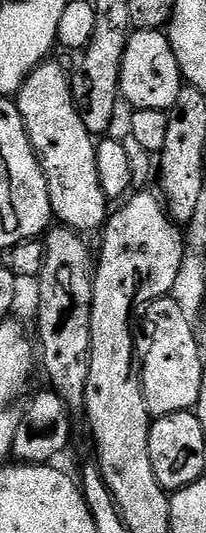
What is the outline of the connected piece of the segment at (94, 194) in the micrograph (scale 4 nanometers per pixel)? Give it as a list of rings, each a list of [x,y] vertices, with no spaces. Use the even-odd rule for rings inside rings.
[[[54,60],[43,62],[23,81],[23,87],[17,95],[17,105],[31,147],[37,151],[43,167],[52,215],[64,227],[76,232],[102,231],[109,217],[109,199],[98,179],[95,155],[97,142],[77,112],[68,71],[63,71]]]

